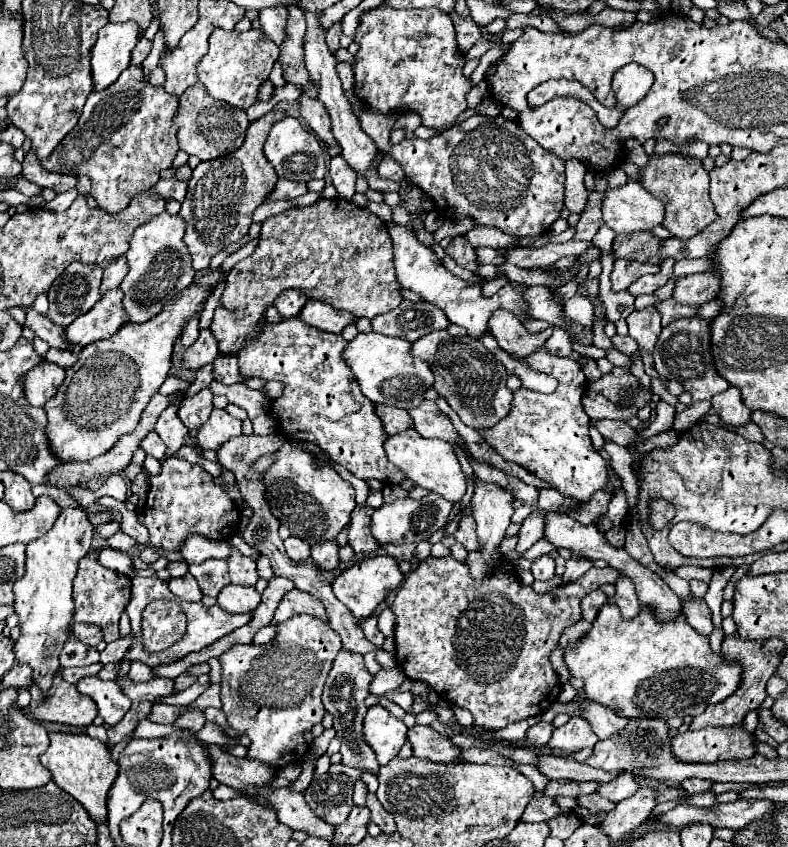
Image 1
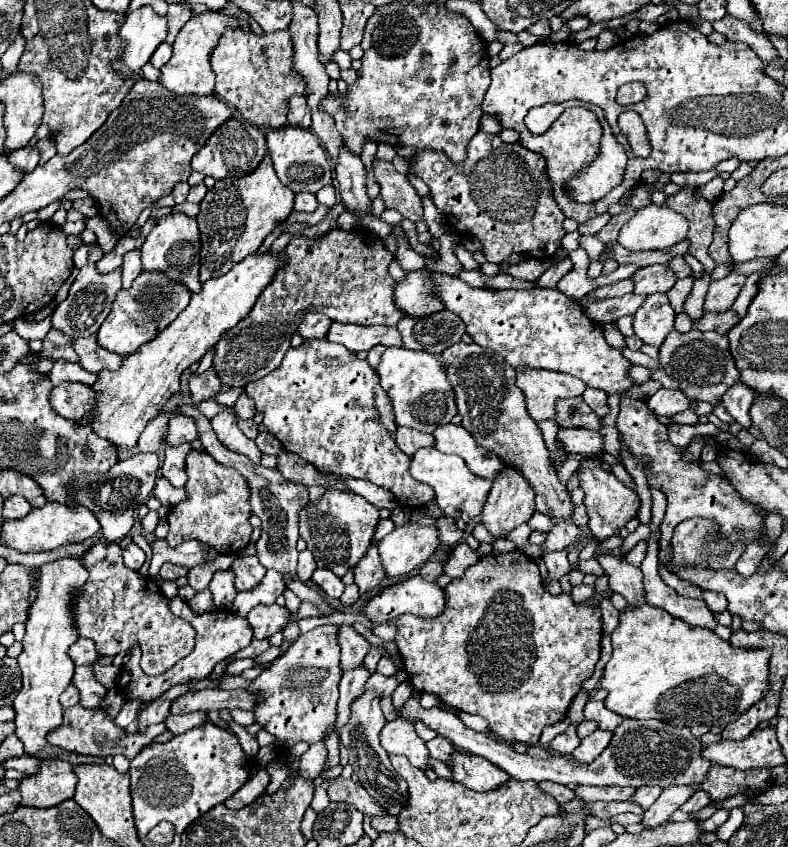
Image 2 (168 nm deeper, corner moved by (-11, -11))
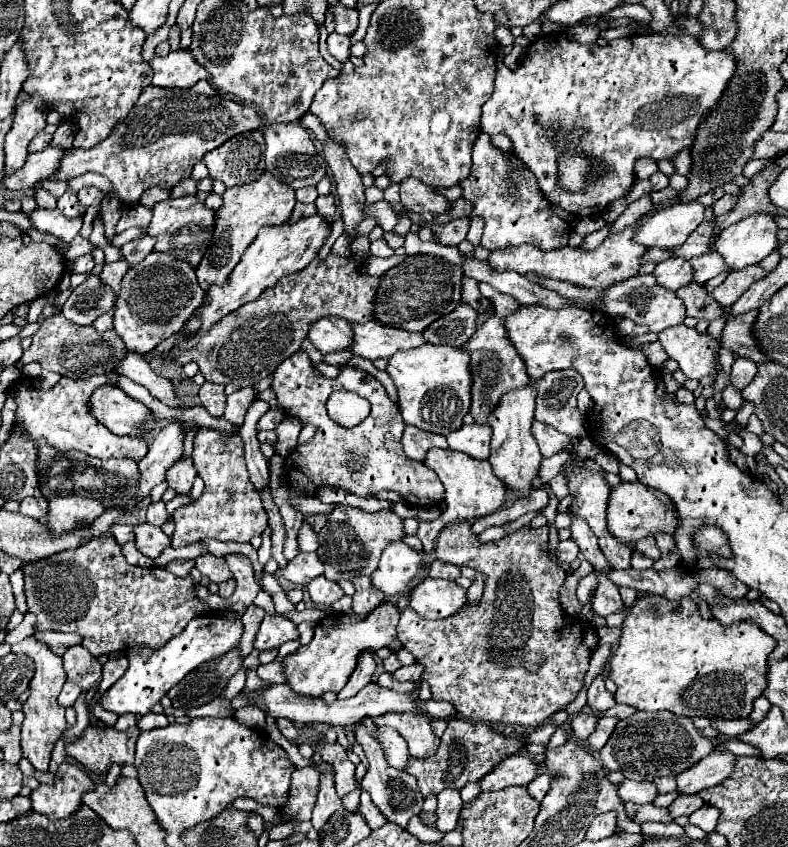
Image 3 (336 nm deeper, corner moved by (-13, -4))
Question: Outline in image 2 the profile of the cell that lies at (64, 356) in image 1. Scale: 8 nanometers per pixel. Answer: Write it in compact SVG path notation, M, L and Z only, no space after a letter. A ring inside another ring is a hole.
M56 361L52 371L48 373L48 379L52 381L52 385L60 385L62 381L78 381L78 383L86 383L86 385L92 385L98 381L98 375L94 373L88 373L84 371L80 365L76 363L70 363L70 361Z

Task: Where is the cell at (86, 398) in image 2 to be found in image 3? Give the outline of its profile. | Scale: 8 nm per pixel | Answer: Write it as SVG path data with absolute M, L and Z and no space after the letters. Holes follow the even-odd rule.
M102 386L90 396L90 414L114 434L136 436L152 412L118 386Z

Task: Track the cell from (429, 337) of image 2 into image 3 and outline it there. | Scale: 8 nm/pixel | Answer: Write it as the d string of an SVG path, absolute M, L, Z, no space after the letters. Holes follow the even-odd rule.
M460 302L450 314L444 314L432 322L422 332L422 338L426 338L430 344L462 346L476 332L476 316L478 312L472 306Z

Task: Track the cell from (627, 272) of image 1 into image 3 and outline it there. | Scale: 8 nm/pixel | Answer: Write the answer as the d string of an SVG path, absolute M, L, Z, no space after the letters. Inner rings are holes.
M668 258L654 268L656 282L668 290L678 290L692 280L692 266L682 258Z

